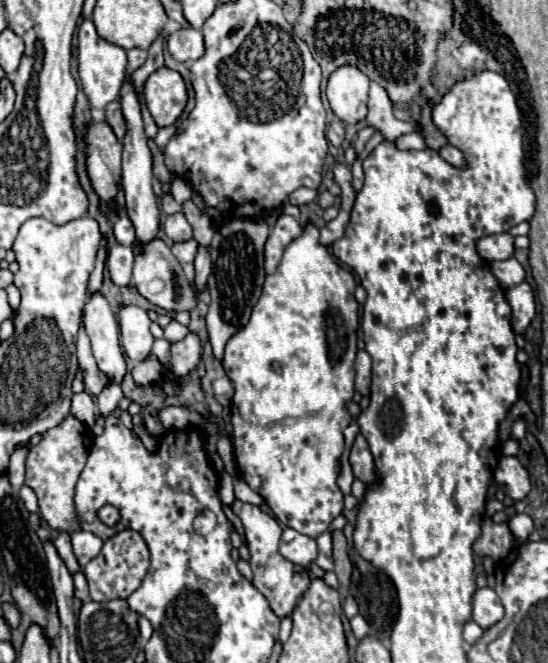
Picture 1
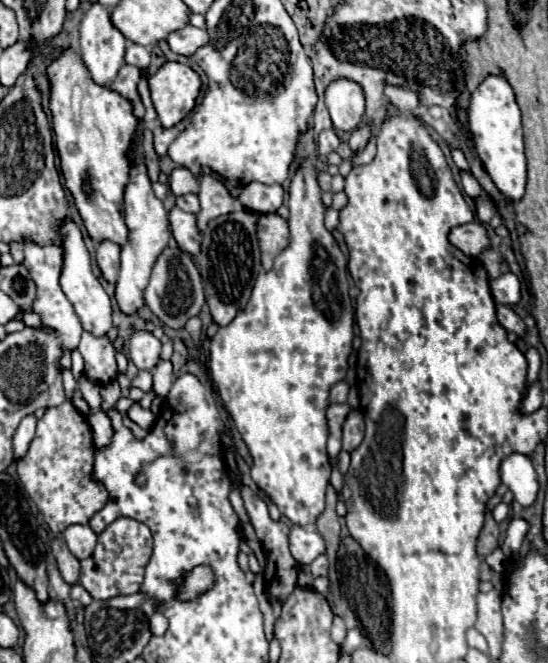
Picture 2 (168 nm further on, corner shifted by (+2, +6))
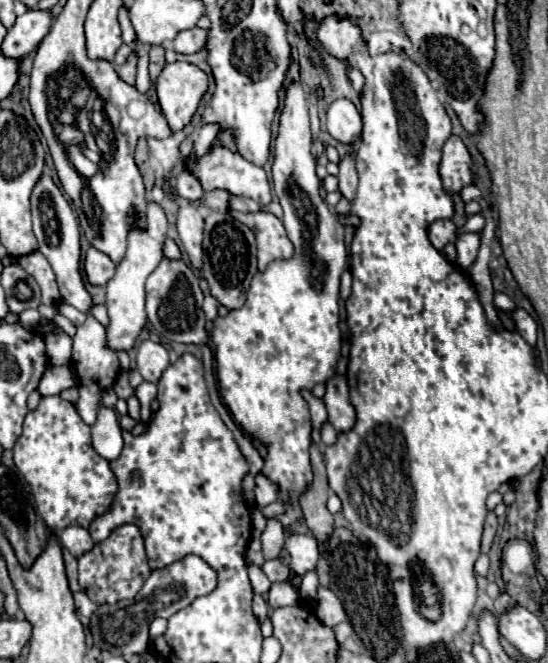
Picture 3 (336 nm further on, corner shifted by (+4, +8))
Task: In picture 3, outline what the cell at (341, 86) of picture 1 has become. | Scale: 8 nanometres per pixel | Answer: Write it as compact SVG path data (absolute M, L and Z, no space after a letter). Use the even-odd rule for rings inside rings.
M337 99L327 109L327 131L335 141L353 145L361 137L361 127L361 115L351 101Z

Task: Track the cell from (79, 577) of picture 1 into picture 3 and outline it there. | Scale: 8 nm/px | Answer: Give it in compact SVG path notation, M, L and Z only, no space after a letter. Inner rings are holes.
M77 591L75 593L75 609L77 609L77 615L79 617L89 619L97 611L97 605L83 591Z

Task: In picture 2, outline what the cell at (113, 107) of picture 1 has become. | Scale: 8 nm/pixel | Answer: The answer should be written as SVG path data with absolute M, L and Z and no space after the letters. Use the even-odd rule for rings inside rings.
M125 65L119 71L117 79L113 81L111 89L115 93L121 93L121 97L125 97L133 105L133 111L145 111L145 107L139 99L139 93L137 93L137 79L139 79L139 69L133 65Z

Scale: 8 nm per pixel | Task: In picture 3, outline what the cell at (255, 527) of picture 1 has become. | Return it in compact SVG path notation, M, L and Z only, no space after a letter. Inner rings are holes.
M263 473L255 475L255 501L257 507L263 509L265 505L273 503L279 497L279 487L271 479L267 479Z

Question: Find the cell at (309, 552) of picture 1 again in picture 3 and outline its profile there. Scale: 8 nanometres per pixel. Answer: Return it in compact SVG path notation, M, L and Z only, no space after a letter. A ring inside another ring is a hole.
M291 533L283 545L281 559L299 577L313 571L319 559L315 537L309 533Z

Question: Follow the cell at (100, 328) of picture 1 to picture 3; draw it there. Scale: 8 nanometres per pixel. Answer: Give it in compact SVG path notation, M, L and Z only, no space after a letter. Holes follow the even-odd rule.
M43 173L39 183L35 185L31 193L31 215L33 215L33 233L39 243L39 251L45 255L45 259L51 263L57 283L59 283L59 293L61 301L73 305L75 309L89 313L91 309L91 295L87 293L83 285L83 277L79 273L79 259L81 259L81 247L79 247L79 237L81 237L81 227L77 221L75 211L71 209L69 201L63 197L61 189L53 181L49 173Z

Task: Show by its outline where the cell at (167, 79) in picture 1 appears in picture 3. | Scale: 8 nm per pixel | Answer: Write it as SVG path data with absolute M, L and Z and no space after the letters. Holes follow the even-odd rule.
M175 61L165 65L157 77L161 111L173 131L187 127L209 87L209 77L193 63Z

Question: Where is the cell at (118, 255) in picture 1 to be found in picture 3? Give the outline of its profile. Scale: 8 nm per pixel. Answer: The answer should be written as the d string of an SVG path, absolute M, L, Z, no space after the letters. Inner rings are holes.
M89 249L85 255L85 275L91 285L105 285L115 275L115 263L97 249Z

